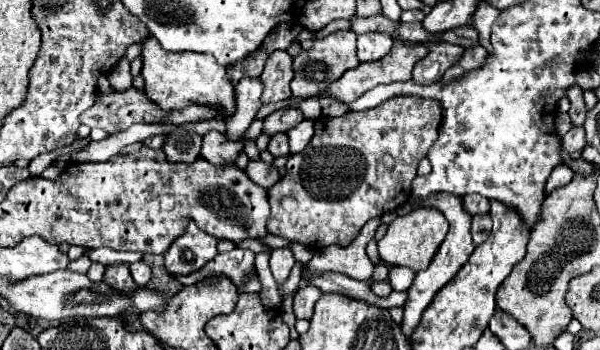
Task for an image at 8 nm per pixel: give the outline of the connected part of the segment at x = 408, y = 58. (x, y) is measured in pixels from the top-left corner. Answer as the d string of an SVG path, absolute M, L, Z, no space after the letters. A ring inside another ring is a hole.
M393 45L391 51L383 59L377 59L377 61L371 61L371 63L361 63L359 67L351 69L351 71L345 71L345 75L341 79L331 83L331 87L327 89L325 95L331 97L331 99L337 99L341 103L351 103L357 97L361 97L365 91L373 89L375 85L393 83L393 81L407 81L413 75L415 63L419 59L423 59L423 55L427 55L427 49L423 45Z

